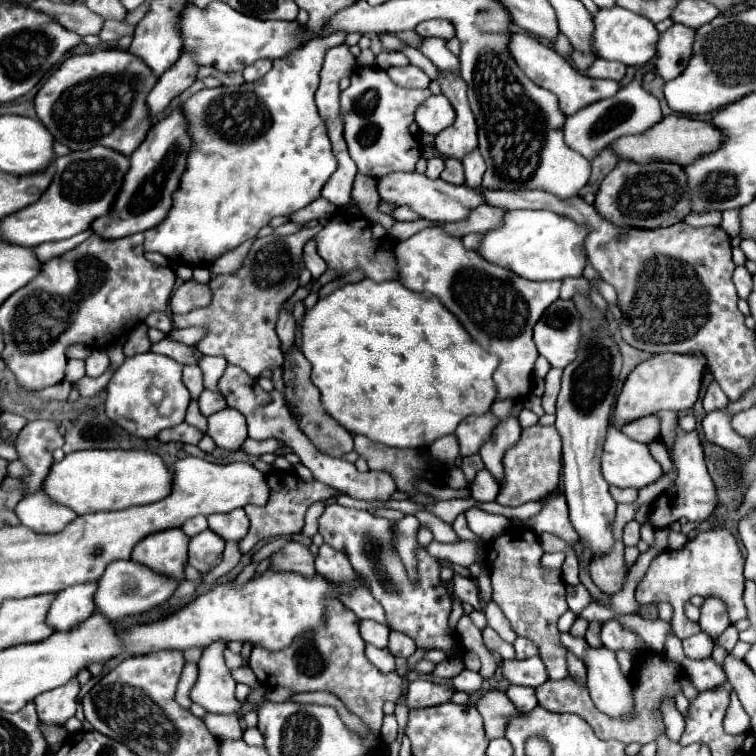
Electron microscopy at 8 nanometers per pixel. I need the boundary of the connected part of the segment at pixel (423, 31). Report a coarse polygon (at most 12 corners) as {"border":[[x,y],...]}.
{"border":[[424,20],[416,26],[420,36],[450,40],[456,34],[448,20]]}

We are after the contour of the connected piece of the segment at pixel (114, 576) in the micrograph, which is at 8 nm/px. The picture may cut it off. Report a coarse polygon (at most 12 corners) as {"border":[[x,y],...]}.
{"border":[[132,560],[106,568],[94,592],[110,622],[166,602],[176,584]]}

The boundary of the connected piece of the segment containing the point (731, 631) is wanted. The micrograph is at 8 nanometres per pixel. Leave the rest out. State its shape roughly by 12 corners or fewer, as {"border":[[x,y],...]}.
{"border":[[734,624],[720,636],[720,644],[730,652],[738,642]]}

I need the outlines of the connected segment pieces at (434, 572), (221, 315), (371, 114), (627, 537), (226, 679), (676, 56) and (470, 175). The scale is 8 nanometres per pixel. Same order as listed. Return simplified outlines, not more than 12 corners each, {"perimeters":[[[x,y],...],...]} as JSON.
{"perimeters":[[[330,504],[324,542],[348,554],[390,630],[462,656],[440,562],[416,548],[410,582],[394,522]],[[318,230],[256,238],[210,280],[198,350],[258,378],[282,366],[276,322]],[[382,68],[340,92],[350,158],[374,178],[414,172],[408,126],[430,90]],[[636,520],[624,526],[624,546],[636,546],[640,524]],[[220,640],[204,650],[190,698],[206,712],[236,714],[244,702]],[[670,26],[656,44],[656,72],[680,76],[692,56],[694,28]],[[480,152],[462,158],[468,188],[478,188],[486,170]]]}

